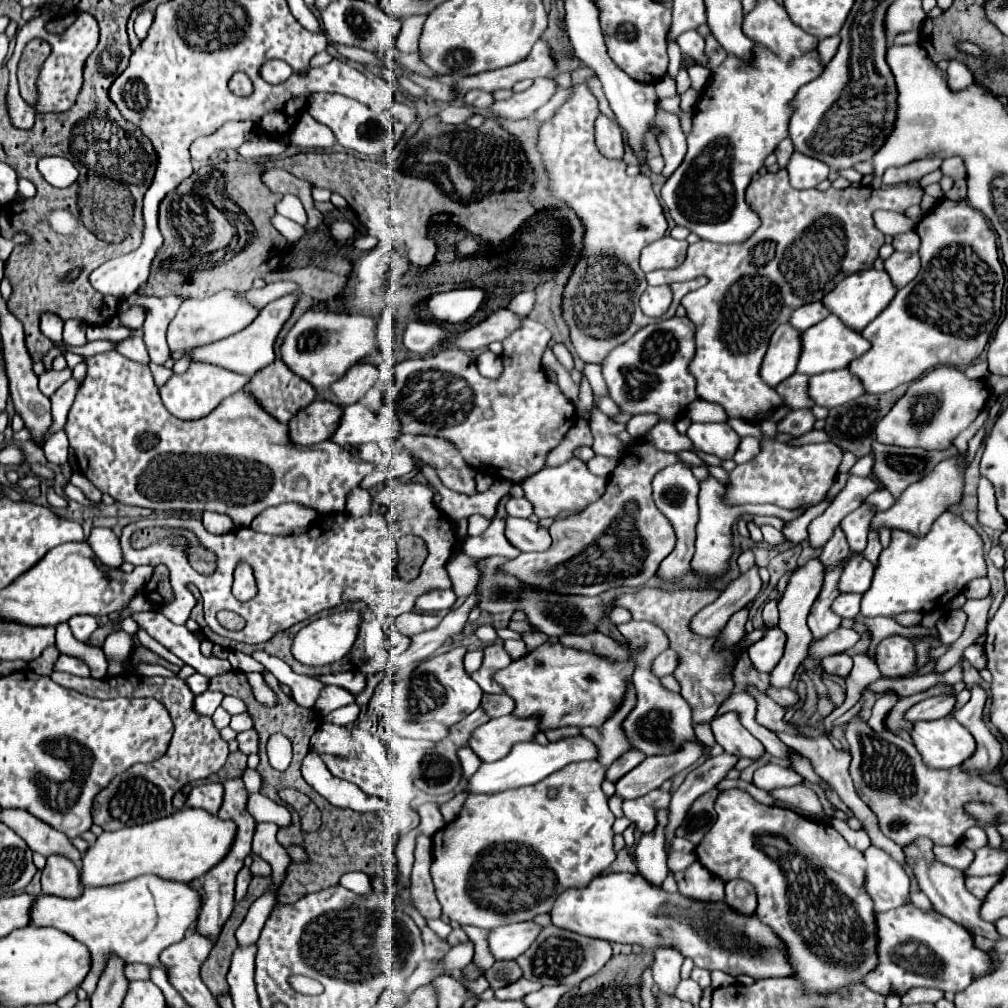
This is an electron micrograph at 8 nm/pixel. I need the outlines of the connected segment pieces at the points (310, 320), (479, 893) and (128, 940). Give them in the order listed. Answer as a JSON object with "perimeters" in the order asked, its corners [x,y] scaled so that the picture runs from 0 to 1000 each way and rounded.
{"perimeters":[[[[305,309],[295,322],[287,328],[279,342],[279,356],[283,362],[320,388],[344,370],[344,366],[364,354],[374,344],[374,322],[368,314],[326,311],[326,309]]],[[[576,755],[576,757],[566,757],[563,761],[559,761],[557,765],[551,765],[549,769],[541,771],[539,775],[525,779],[525,781],[515,781],[515,783],[503,783],[499,787],[489,787],[489,789],[471,789],[465,787],[457,807],[453,809],[453,813],[449,813],[443,820],[438,820],[432,828],[430,828],[430,858],[428,858],[428,870],[434,886],[434,892],[438,896],[439,906],[447,912],[453,914],[455,918],[469,918],[469,920],[479,920],[479,922],[491,922],[503,916],[511,916],[511,914],[527,914],[529,910],[537,908],[537,906],[545,906],[549,902],[551,892],[563,884],[563,882],[578,882],[586,876],[586,872],[590,872],[592,868],[596,868],[612,850],[608,841],[608,814],[610,809],[604,805],[602,801],[602,791],[596,783],[596,777],[600,773],[600,761],[594,759],[594,755]]],[[[140,868],[116,878],[86,880],[76,892],[41,888],[31,902],[31,914],[37,920],[57,920],[90,943],[92,957],[80,975],[80,979],[90,987],[104,961],[108,945],[114,943],[126,955],[156,957],[160,943],[180,934],[184,924],[195,914],[199,898],[201,886],[191,882],[188,876]]]]}

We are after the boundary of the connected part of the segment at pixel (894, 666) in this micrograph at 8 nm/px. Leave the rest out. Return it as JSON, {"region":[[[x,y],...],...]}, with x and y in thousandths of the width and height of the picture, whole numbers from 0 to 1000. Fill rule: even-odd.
{"region":[[[884,630],[876,634],[870,642],[870,660],[874,666],[880,666],[880,672],[904,672],[910,668],[908,664],[908,638],[894,630]]]}

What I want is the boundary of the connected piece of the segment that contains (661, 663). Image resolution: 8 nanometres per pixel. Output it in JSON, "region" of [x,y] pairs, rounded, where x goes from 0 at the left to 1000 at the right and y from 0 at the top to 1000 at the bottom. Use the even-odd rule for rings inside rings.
{"region":[[[666,644],[658,646],[654,652],[650,652],[648,656],[648,664],[650,664],[650,670],[652,672],[660,672],[660,670],[666,670],[670,666],[670,660],[672,660],[672,648],[668,648]]]}

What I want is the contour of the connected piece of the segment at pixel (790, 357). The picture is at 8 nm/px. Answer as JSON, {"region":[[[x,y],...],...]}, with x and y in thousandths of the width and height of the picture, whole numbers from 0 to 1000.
{"region":[[[783,320],[773,322],[771,328],[767,330],[763,348],[755,362],[755,374],[757,378],[761,378],[761,382],[769,384],[791,368],[789,362],[793,358],[793,346],[795,346],[793,330],[795,328],[785,324]]]}

